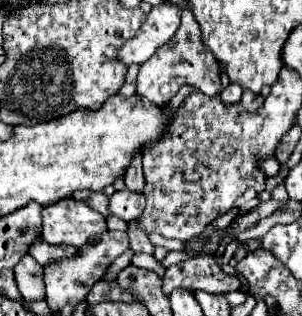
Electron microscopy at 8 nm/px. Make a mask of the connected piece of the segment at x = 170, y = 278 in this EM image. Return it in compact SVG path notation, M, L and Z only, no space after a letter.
M197 256L181 264L173 264L163 274L163 294L169 296L175 288L205 290L213 294L225 294L239 290L239 280L221 270L213 256Z

